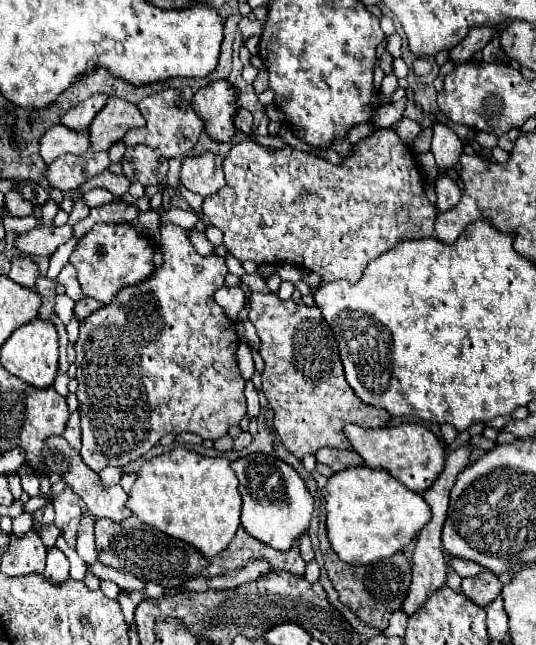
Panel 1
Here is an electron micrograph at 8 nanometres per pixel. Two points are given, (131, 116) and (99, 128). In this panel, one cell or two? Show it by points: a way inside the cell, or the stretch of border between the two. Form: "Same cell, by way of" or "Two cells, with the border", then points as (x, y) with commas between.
Same cell, by way of (115, 120)

